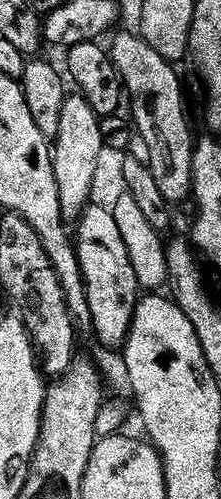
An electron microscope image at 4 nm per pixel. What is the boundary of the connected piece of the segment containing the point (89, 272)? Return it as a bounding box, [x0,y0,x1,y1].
[77,204,141,346]

